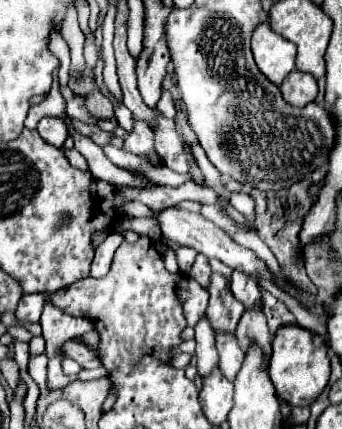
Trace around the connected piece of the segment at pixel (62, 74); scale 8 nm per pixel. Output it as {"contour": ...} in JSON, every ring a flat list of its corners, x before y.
{"contour":[[52,31,49,39,49,49,60,61,59,84,65,86,69,81,70,52,61,32]]}

